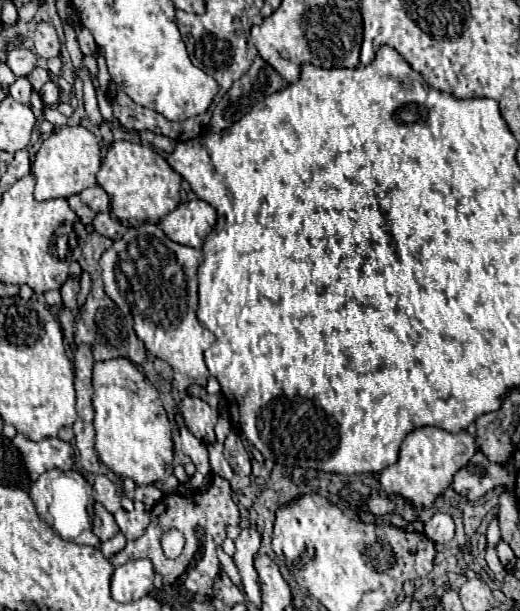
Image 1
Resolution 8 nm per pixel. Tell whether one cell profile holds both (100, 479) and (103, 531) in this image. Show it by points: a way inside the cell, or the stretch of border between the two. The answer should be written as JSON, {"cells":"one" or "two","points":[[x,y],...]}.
{"cells":"two","points":[[93,501],[97,501],[98,503],[103,504],[103,506],[109,512],[111,512],[111,514],[114,514]]}

